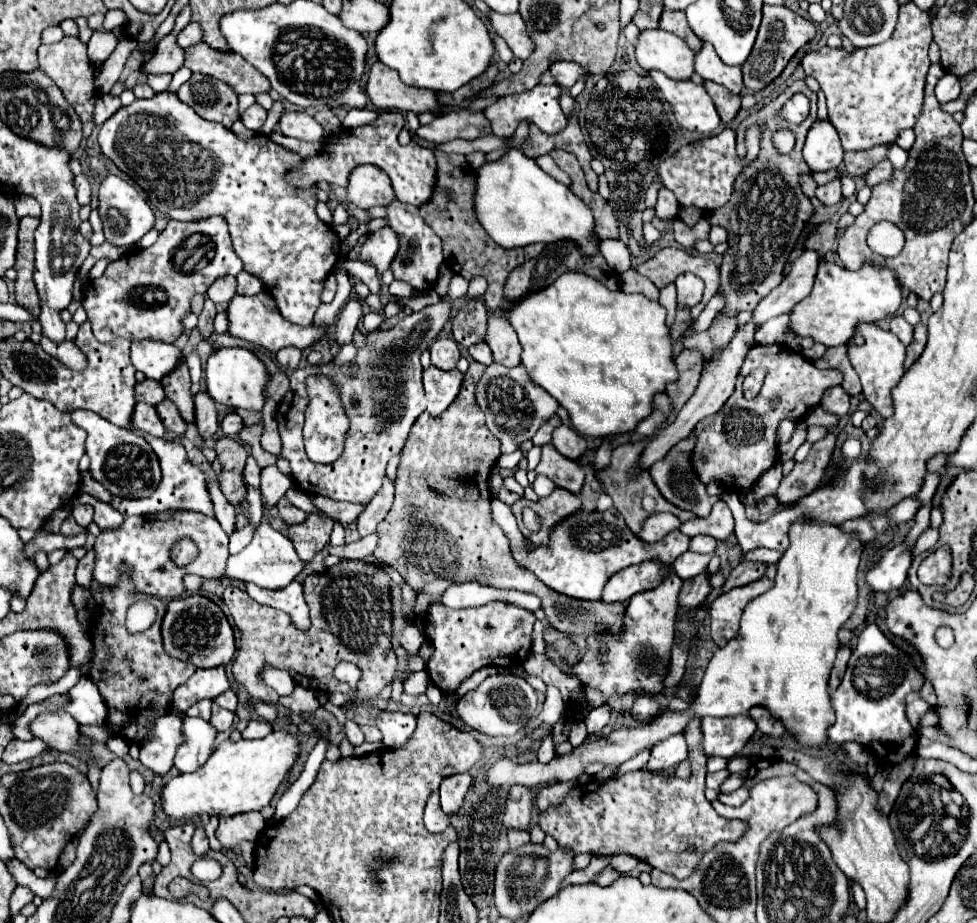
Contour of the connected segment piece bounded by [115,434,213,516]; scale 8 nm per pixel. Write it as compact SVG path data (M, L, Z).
M141 434L153 452L159 458L161 470L163 470L163 480L157 488L157 492L151 498L141 498L141 500L121 500L115 508L123 516L133 516L133 514L147 514L147 512L163 512L163 510L175 510L175 508L185 508L201 514L213 514L213 502L209 500L209 492L205 488L205 476L203 472L193 466L185 454L185 448L179 442L171 442L165 438L155 438L149 434Z

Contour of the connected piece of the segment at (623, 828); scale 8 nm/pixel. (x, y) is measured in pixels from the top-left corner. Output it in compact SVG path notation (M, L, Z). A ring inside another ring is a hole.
M693 714L687 724L691 760L691 776L687 780L667 774L647 774L645 770L635 770L621 778L601 782L589 780L571 788L569 796L551 812L541 812L537 822L539 828L553 836L559 848L573 854L629 854L657 870L677 876L679 880L689 876L697 866L697 860L701 860L713 844L721 840L737 840L745 830L745 822L721 818L705 798L707 754L701 738L701 718ZM689 846L693 846L693 852Z

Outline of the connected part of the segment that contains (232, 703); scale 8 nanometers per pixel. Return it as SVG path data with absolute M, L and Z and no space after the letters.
M231 688L225 690L223 694L219 694L219 696L215 698L215 702L217 702L221 708L227 708L227 710L231 710L231 712L237 710L237 696L235 696L235 692L233 692Z

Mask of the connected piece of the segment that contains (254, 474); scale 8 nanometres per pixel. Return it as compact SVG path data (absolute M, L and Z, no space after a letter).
M249 456L247 466L245 466L245 472L243 472L245 482L247 482L249 486L253 486L253 488L257 488L257 490L259 490L259 474L261 474L261 470L259 470L257 462L253 460L253 456Z

